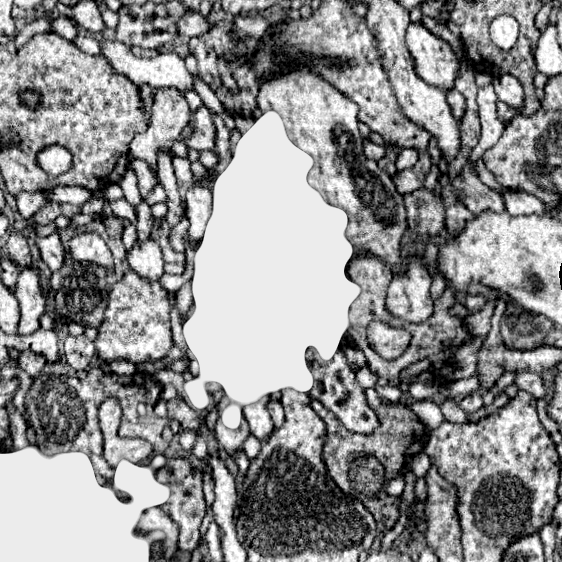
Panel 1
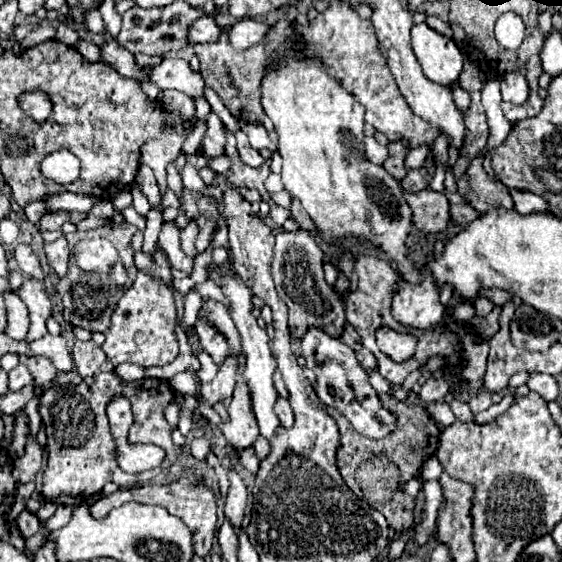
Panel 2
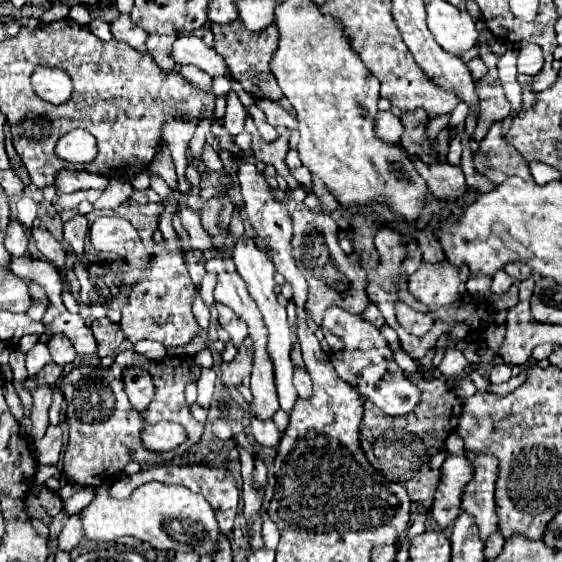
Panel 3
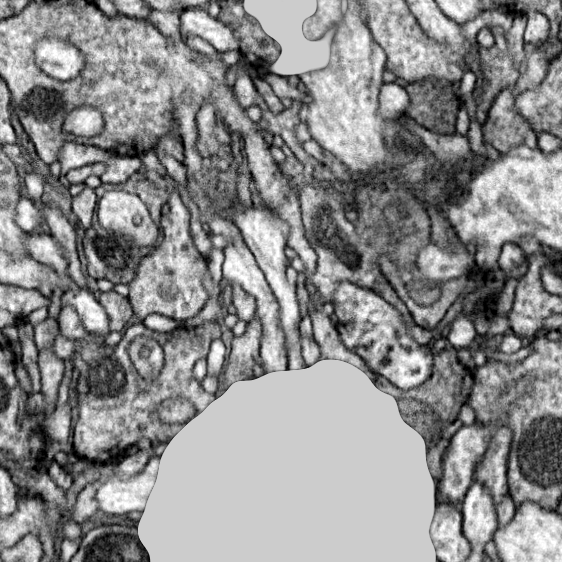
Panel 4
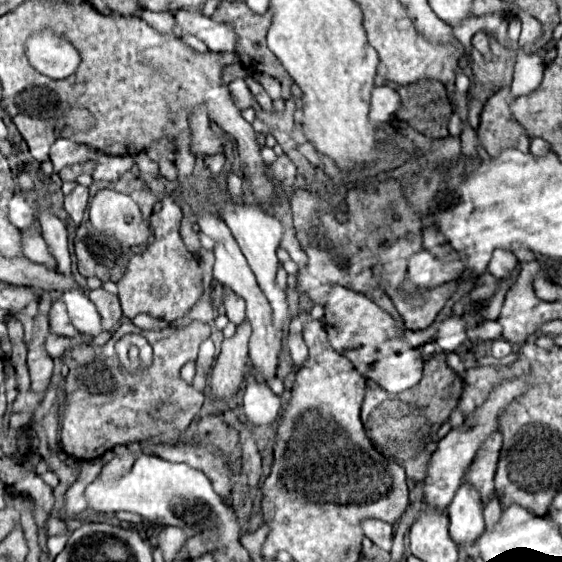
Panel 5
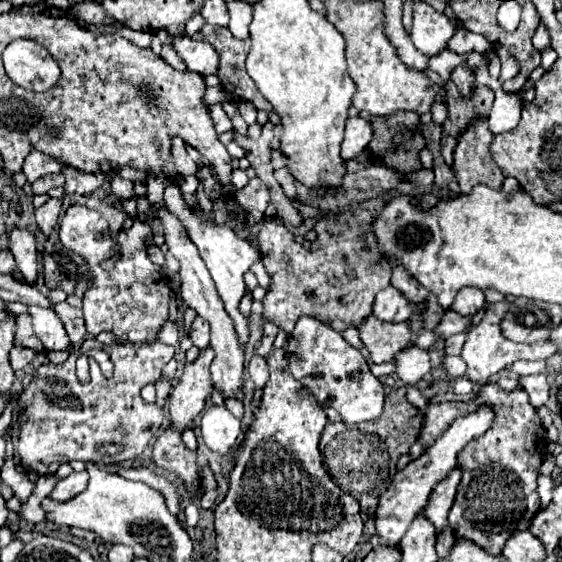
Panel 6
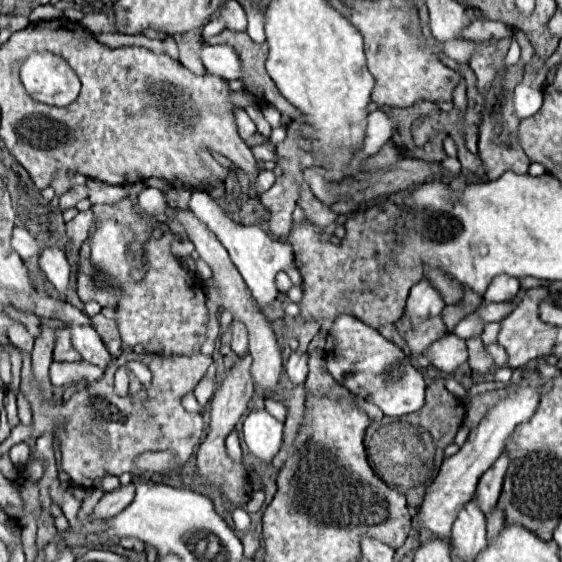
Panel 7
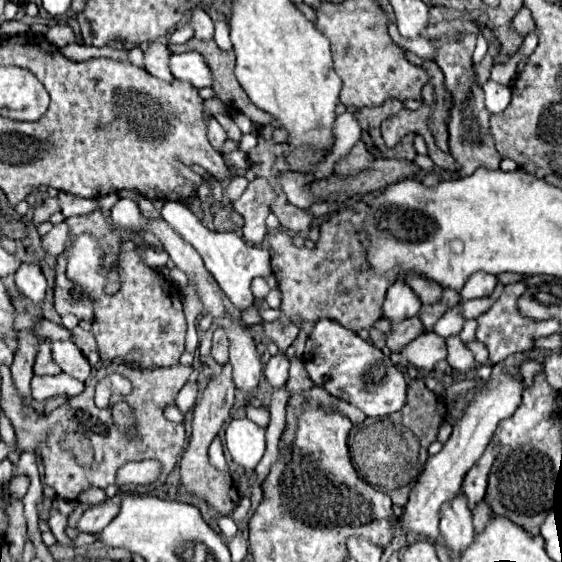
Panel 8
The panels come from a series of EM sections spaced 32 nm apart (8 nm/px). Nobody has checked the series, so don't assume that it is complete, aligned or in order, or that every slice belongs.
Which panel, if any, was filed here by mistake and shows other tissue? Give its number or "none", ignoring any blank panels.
none

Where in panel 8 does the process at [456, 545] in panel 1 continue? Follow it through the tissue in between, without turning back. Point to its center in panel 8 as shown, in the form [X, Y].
[477, 482]

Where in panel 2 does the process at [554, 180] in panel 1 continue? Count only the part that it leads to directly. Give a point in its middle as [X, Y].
[554, 154]

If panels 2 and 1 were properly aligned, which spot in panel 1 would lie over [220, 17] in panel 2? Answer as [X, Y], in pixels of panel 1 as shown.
[215, 13]

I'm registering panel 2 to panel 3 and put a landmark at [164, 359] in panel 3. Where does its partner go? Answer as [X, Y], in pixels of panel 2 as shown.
[144, 381]

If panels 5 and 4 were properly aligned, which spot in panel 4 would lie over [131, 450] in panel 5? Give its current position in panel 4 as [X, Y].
[143, 451]

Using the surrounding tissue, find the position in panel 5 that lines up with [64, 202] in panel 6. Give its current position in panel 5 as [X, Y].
[93, 188]

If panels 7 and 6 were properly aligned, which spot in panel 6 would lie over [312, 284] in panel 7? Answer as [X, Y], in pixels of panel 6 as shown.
[279, 285]

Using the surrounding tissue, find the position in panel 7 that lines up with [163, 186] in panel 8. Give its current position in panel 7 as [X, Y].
[191, 177]

